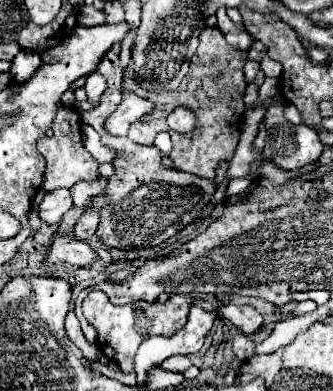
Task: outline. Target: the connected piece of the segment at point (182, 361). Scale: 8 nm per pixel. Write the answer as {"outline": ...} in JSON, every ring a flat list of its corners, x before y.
{"outline":[[171,356,171,358,163,360,159,366,161,366,161,368,165,368,165,370,183,372,183,370,187,370,187,368,191,366,191,360,189,360,187,356]]}

